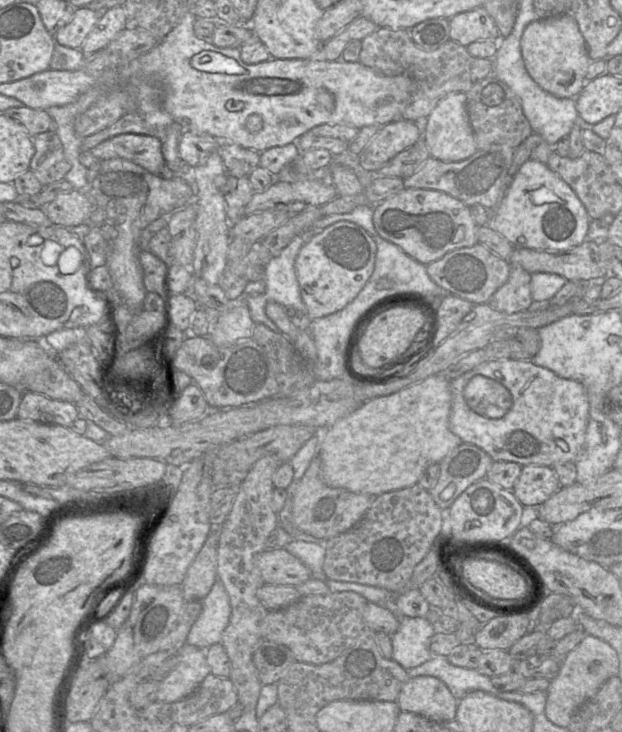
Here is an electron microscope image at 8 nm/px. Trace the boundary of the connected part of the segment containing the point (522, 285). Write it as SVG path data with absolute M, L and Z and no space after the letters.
M511 266L508 280L491 296L488 304L495 310L516 313L528 310L534 302L529 272L520 266Z

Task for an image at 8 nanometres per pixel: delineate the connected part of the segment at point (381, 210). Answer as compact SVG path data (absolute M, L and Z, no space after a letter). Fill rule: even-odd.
M404 188L373 207L373 224L380 237L395 244L408 256L427 266L441 259L445 254L478 243L477 229L470 206L440 191L429 189Z

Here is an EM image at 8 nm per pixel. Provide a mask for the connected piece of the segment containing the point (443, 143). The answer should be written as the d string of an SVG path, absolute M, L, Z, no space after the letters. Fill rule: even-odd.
M454 92L442 98L427 117L424 141L430 157L443 162L465 160L478 150L466 107L466 94Z

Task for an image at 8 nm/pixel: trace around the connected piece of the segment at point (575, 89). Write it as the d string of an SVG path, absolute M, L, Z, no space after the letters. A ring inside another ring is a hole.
M567 15L536 19L525 28L520 46L527 72L542 89L559 98L579 95L587 82L591 59L575 19Z

